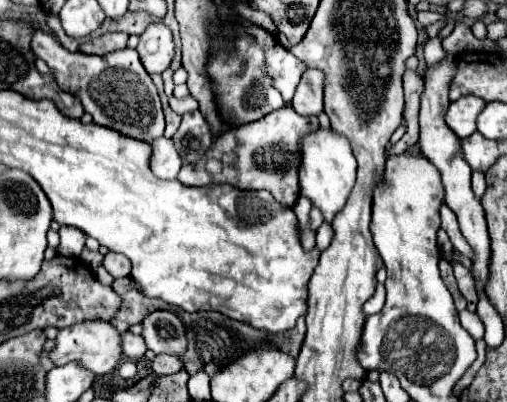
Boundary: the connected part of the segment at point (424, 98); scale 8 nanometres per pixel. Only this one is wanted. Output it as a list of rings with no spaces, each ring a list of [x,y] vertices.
[[[447,52],[445,58],[437,64],[437,66],[427,66],[425,70],[425,76],[423,76],[423,94],[421,94],[421,112],[419,112],[419,126],[421,126],[421,138],[419,138],[419,144],[421,144],[421,152],[423,156],[433,162],[433,166],[439,170],[441,174],[441,180],[443,180],[443,186],[445,186],[445,204],[455,212],[457,220],[459,220],[459,228],[461,228],[461,234],[465,236],[467,244],[471,246],[473,250],[473,276],[466,267],[461,264],[453,264],[453,270],[455,270],[455,278],[457,278],[457,284],[459,284],[459,290],[461,294],[473,302],[477,300],[477,292],[475,292],[475,282],[481,284],[481,288],[485,288],[485,282],[489,278],[489,256],[491,256],[491,238],[489,238],[489,232],[487,232],[487,222],[485,222],[485,212],[483,212],[483,206],[475,200],[473,196],[473,190],[471,190],[471,168],[467,166],[465,160],[461,160],[461,140],[453,134],[453,130],[445,124],[443,116],[445,116],[445,110],[449,106],[449,82],[453,80],[453,74],[455,74],[455,54],[453,52]]]

